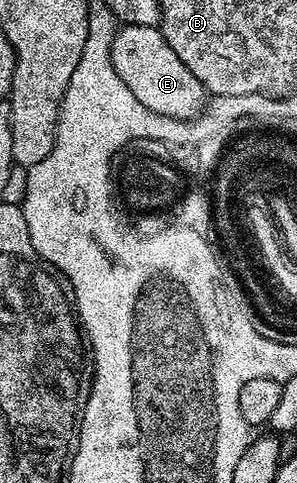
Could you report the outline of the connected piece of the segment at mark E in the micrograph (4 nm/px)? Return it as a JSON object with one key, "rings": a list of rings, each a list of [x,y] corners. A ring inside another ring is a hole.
{"rings":[[[121,25],[112,42],[112,63],[122,76],[122,84],[138,96],[138,104],[150,108],[150,112],[167,118],[193,119],[204,109],[206,91],[204,86],[182,64],[178,52],[170,48],[163,29],[155,26]]]}

